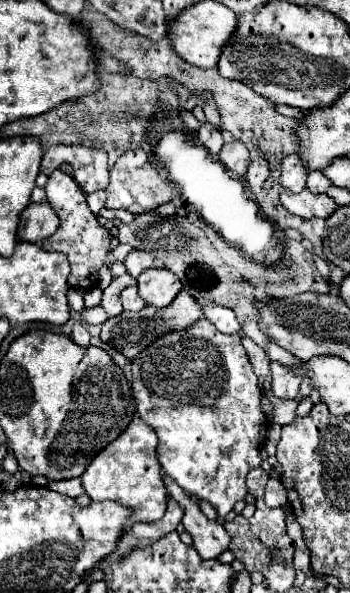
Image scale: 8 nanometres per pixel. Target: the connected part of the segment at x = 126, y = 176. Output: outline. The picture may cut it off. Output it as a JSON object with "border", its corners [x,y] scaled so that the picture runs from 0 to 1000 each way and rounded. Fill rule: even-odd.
{"border":[[[383,251],[360,255],[314,285],[314,312],[309,312],[309,336],[303,349],[309,352],[360,352],[383,363],[440,356],[463,342],[480,342],[491,336],[491,315],[474,302],[457,302],[451,285],[434,282],[417,255]]]}

